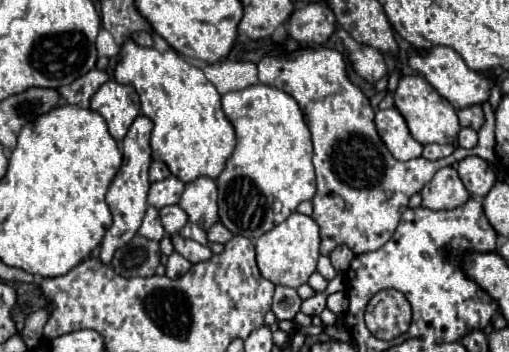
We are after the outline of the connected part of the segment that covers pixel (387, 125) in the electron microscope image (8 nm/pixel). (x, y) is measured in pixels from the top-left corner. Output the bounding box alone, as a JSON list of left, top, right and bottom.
[374,108,422,160]

